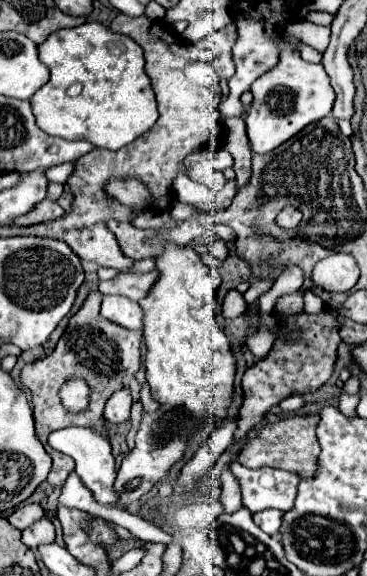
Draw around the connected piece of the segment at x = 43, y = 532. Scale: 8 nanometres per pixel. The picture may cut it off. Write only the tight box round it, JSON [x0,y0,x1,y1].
[21,517,55,549]

